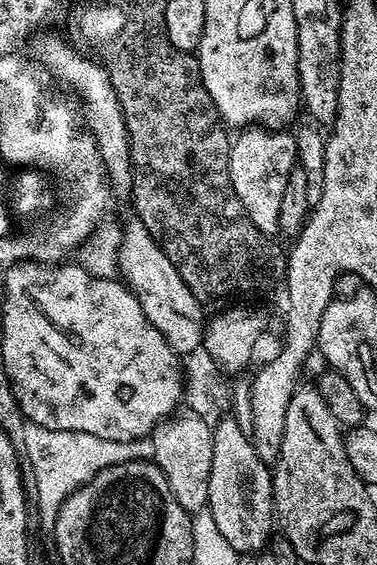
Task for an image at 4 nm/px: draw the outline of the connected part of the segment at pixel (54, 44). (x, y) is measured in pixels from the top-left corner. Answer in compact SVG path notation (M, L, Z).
M41 35L35 41L37 42L35 59L39 60L59 83L61 80L62 83L77 88L84 95L85 108L82 108L82 116L86 121L88 131L96 139L97 146L99 148L124 148L128 145L128 131L122 114L122 106L118 102L118 94L114 90L112 79L104 65L91 55L83 56L78 49L71 48L60 36L43 36Z

